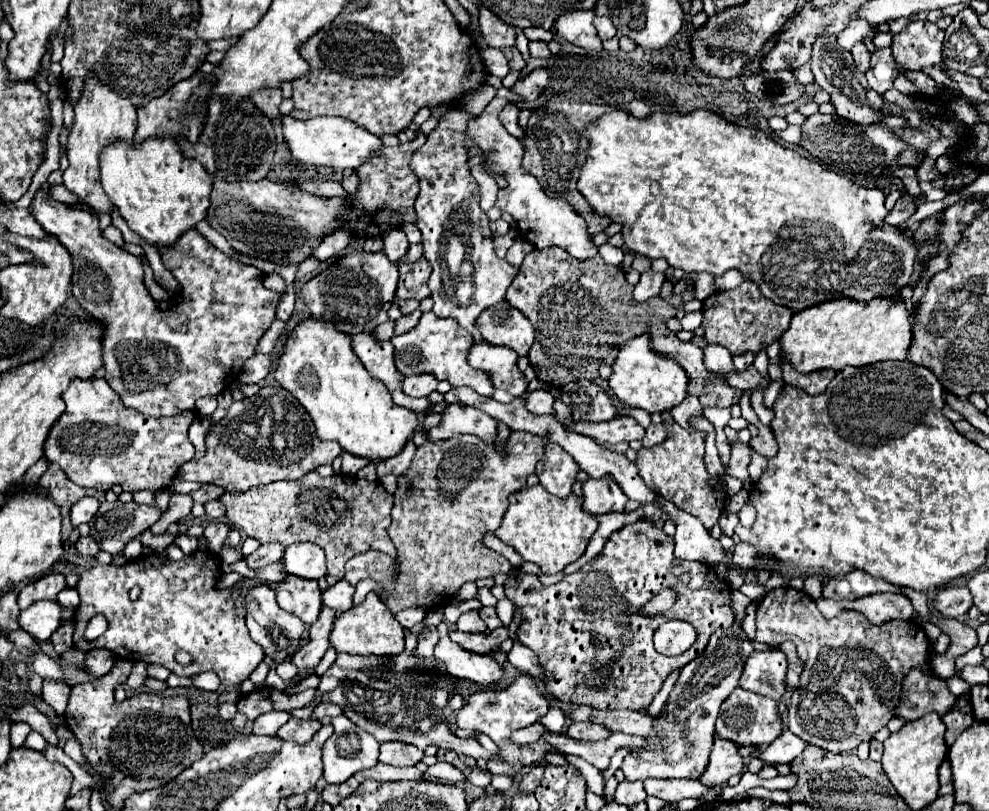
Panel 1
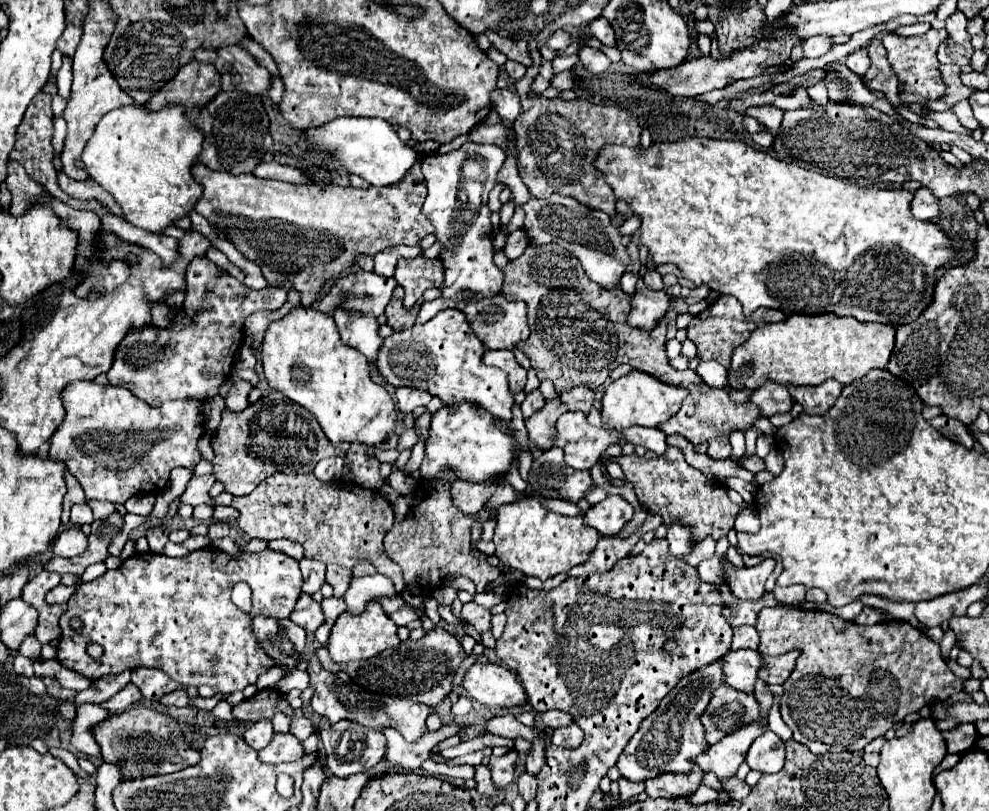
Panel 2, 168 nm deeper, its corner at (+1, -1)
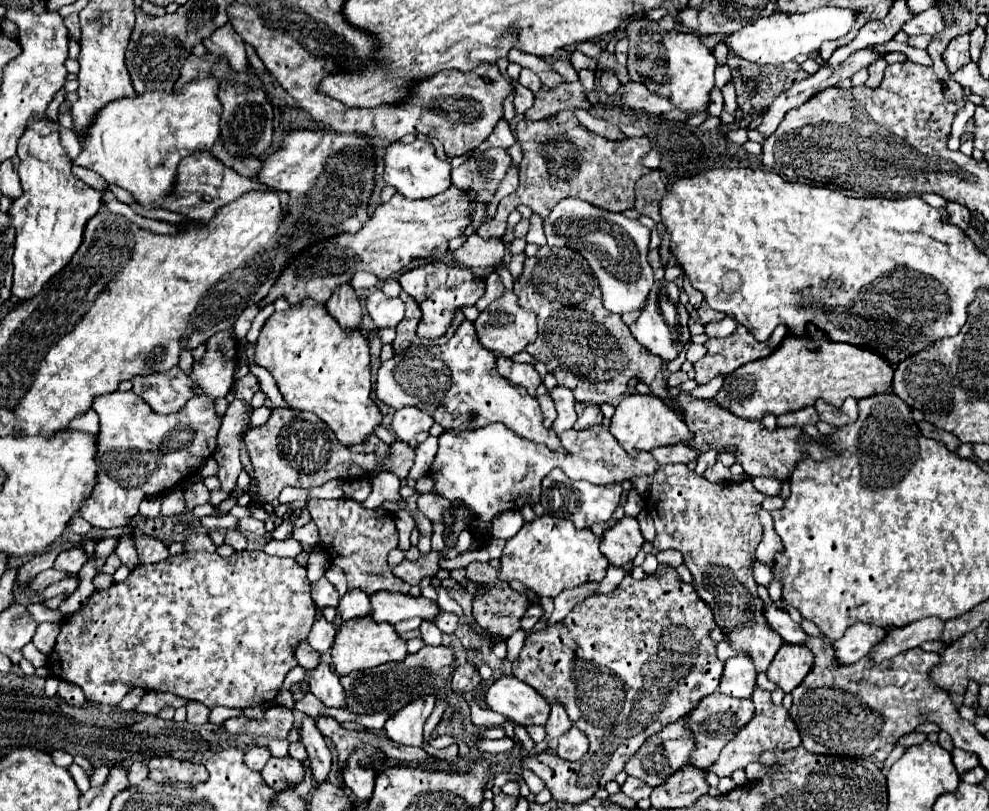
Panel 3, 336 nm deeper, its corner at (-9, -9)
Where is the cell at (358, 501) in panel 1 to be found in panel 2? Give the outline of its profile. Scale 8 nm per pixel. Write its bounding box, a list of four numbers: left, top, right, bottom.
[233,473,405,597]

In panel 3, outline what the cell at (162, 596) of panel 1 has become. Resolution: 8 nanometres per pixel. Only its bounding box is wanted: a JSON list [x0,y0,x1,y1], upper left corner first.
[47,549,315,709]

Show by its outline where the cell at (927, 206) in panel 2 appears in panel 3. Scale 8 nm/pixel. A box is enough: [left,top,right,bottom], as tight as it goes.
[945,201,971,229]

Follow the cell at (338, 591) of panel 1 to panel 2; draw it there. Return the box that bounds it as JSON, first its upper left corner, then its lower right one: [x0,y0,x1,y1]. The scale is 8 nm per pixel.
[345,575,397,615]

